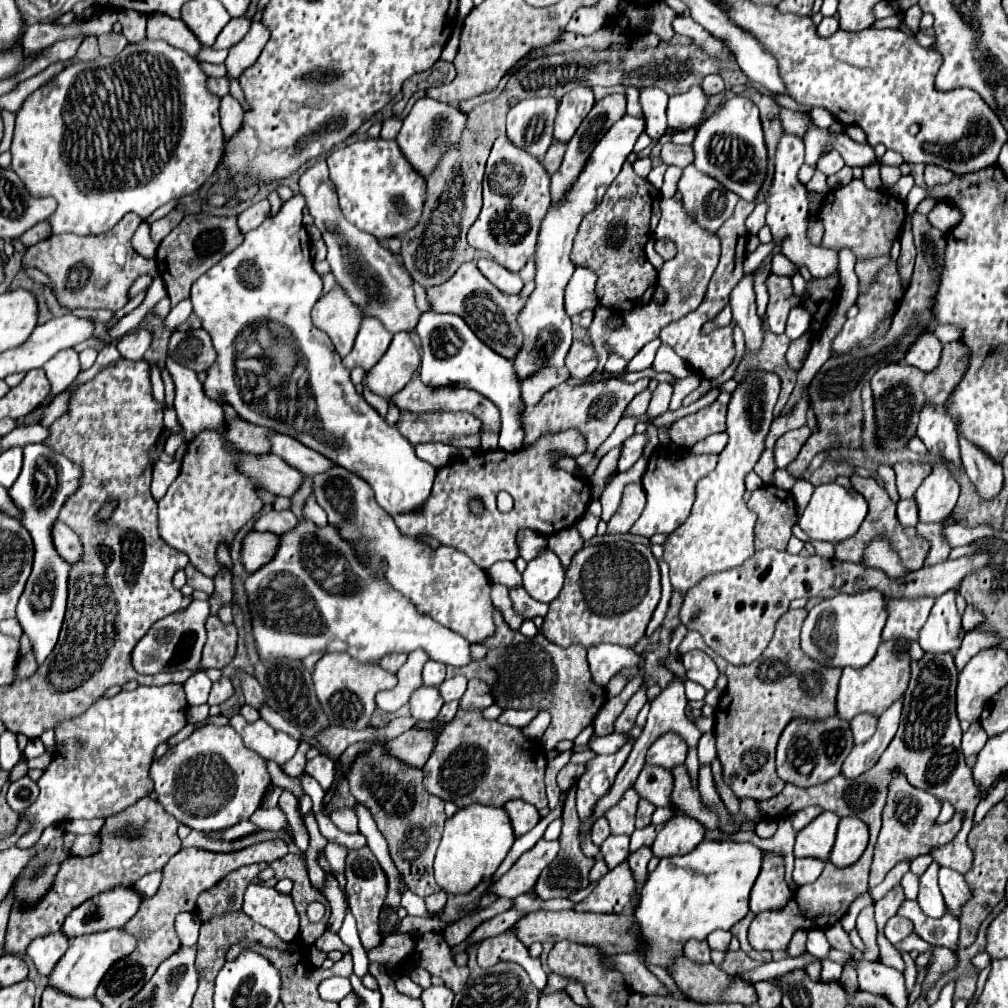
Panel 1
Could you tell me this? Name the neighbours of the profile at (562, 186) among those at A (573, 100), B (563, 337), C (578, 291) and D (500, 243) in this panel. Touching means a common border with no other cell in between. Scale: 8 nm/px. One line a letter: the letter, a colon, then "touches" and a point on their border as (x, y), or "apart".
A: touches (580, 122)
B: touches (587, 158)
C: apart
D: touches (549, 189)

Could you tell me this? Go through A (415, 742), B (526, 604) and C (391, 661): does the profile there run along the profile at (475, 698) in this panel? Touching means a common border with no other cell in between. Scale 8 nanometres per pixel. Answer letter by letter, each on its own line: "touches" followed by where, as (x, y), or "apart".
A: apart
B: apart
C: apart

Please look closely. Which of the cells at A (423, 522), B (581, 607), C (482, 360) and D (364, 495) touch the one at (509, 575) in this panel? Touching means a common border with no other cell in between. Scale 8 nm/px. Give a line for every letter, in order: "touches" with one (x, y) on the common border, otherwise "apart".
A: touches (499, 561)
B: apart
C: apart
D: touches (487, 576)

